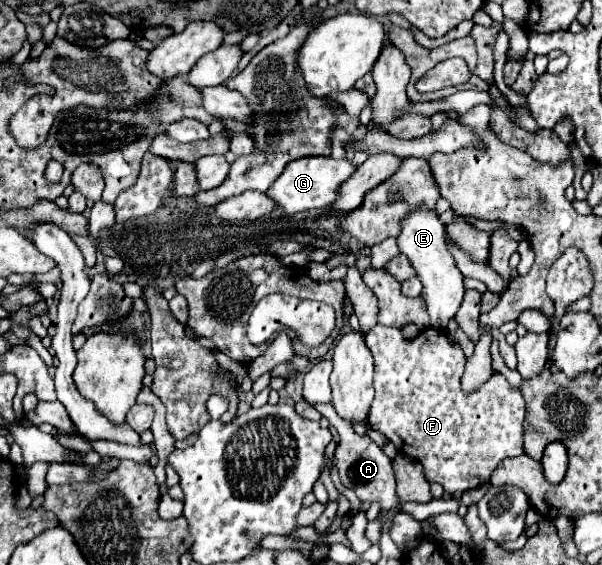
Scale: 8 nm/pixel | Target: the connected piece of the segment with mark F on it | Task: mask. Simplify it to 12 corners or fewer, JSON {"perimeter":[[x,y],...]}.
{"perimeter":[[440,329],[366,333],[368,423],[450,495],[522,449],[524,399]]}

